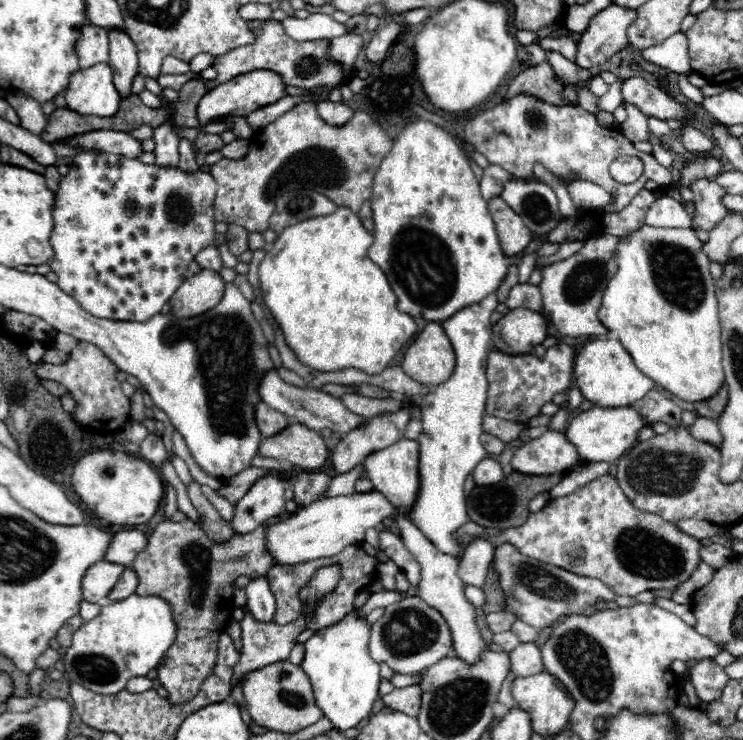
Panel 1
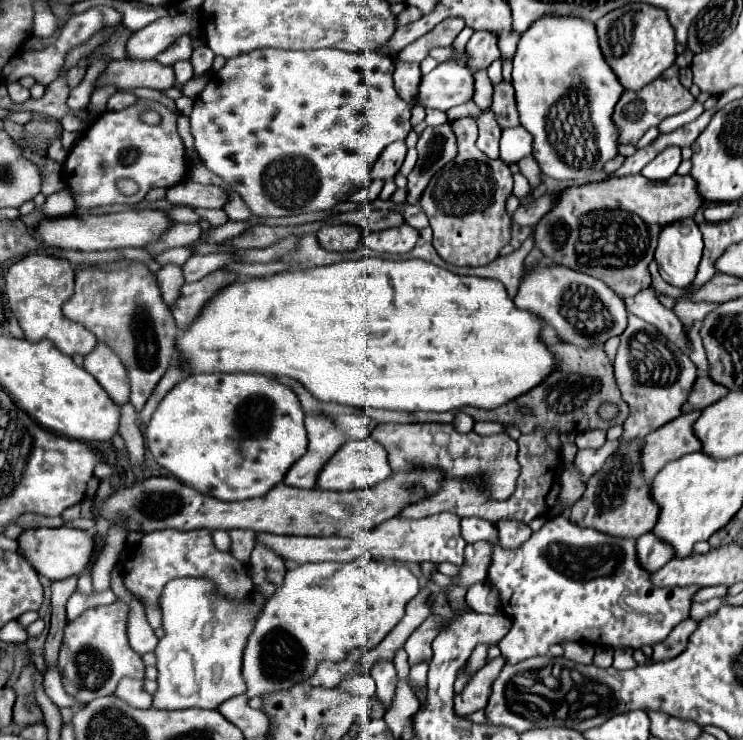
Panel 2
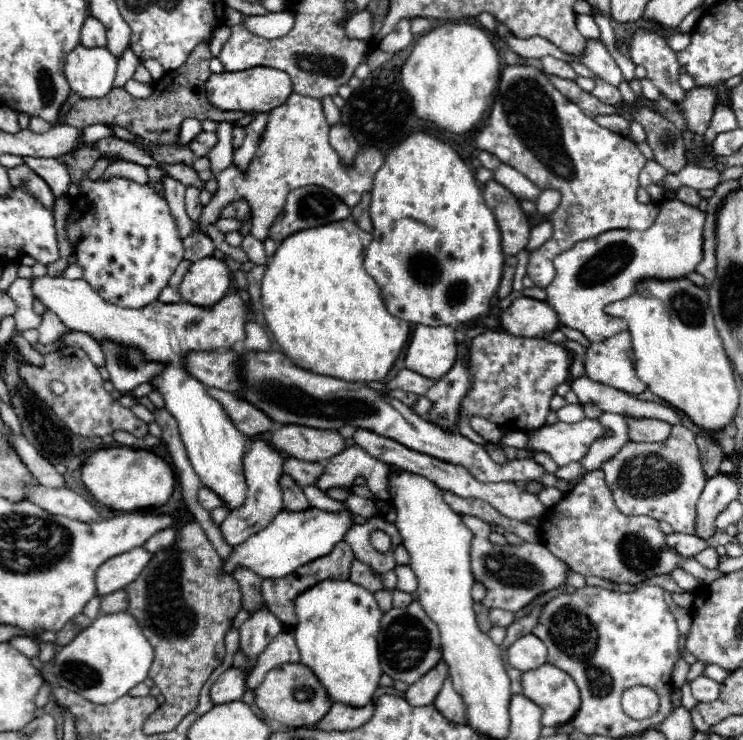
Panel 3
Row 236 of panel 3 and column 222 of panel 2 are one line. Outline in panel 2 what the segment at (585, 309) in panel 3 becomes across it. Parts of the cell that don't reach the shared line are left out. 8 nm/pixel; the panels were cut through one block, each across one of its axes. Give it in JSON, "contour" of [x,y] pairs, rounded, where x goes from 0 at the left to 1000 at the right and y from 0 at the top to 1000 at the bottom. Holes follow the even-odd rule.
{"contour":[[[240,781],[226,786],[215,805],[215,822],[221,830],[218,849],[223,857],[210,876],[213,932],[207,938],[207,957],[293,957],[307,943],[328,938],[331,927],[326,919],[326,881],[342,846],[339,838],[353,824],[355,814],[358,808],[350,800],[342,800],[331,811],[299,805],[291,800],[291,792],[283,781]]]}

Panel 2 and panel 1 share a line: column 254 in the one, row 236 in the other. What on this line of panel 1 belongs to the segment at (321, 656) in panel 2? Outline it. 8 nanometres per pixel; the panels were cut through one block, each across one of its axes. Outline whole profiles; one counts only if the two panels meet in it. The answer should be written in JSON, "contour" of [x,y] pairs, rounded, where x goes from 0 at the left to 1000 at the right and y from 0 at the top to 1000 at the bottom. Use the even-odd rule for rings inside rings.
{"contour":[[[864,305],[856,314],[851,314],[845,319],[845,327],[834,327],[829,335],[829,370],[818,378],[818,386],[813,392],[810,400],[810,414],[805,419],[805,430],[808,435],[821,446],[821,451],[826,451],[837,468],[843,470],[843,476],[851,481],[853,492],[872,508],[878,511],[888,524],[902,527],[907,535],[923,541],[923,543],[939,543],[939,541],[950,541],[956,535],[961,535],[969,524],[969,519],[974,516],[974,500],[972,500],[972,441],[969,441],[969,430],[966,430],[966,405],[964,405],[964,389],[961,389],[961,378],[956,373],[953,357],[956,351],[950,349],[950,343],[945,343],[945,330],[937,322],[937,314],[929,308],[880,308],[880,305]]]}

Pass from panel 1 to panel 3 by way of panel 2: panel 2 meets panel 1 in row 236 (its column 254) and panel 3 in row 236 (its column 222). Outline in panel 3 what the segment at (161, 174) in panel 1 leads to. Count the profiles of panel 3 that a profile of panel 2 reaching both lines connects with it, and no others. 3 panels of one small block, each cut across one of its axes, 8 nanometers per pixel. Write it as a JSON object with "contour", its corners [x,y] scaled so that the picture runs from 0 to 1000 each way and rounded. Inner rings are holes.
{"contour":[[[113,238],[105,254],[108,262],[102,270],[97,270],[97,281],[89,295],[89,316],[102,346],[102,357],[113,368],[110,376],[121,381],[121,386],[143,408],[164,416],[194,416],[202,408],[213,405],[215,395],[226,386],[226,378],[234,370],[237,359],[248,351],[245,322],[240,319],[240,308],[234,292],[229,289],[223,268],[199,249],[183,249],[170,241],[135,241],[124,246]]]}

